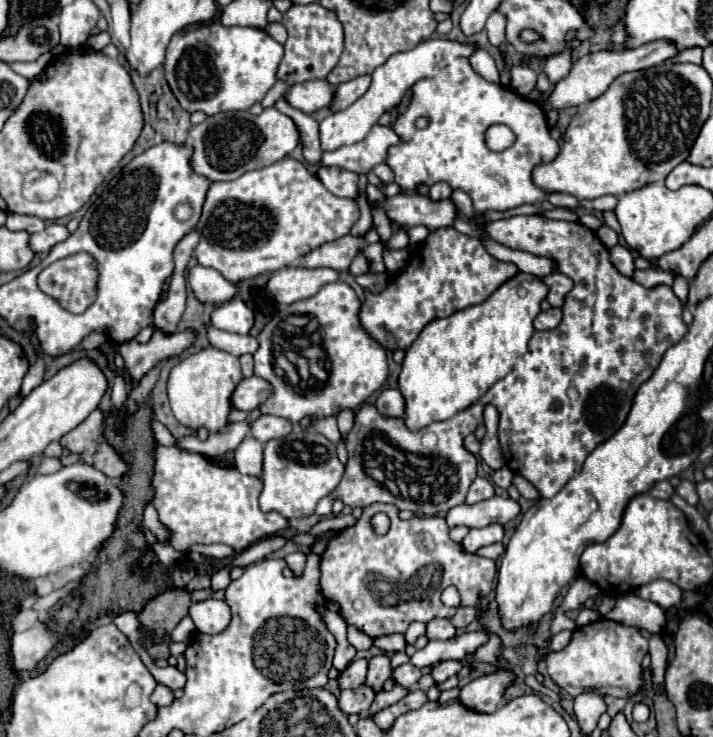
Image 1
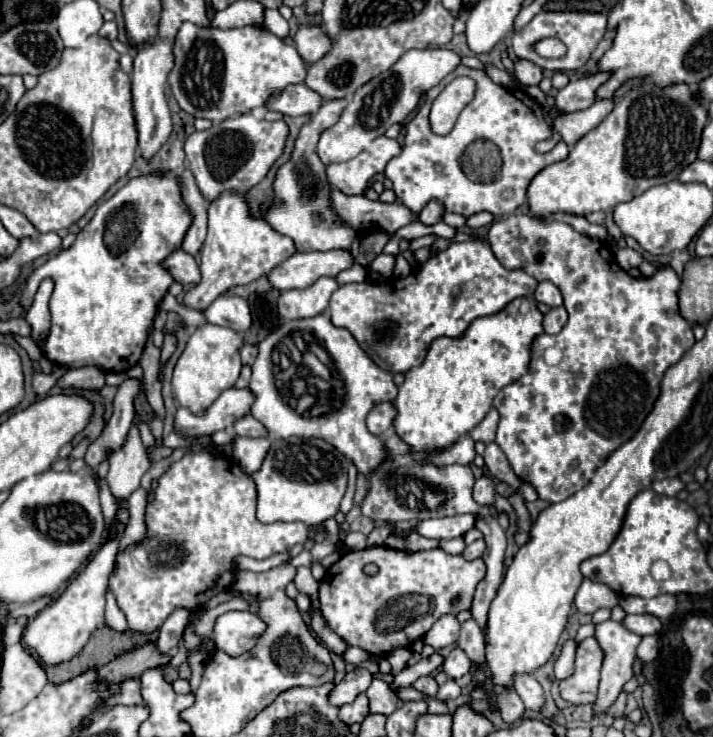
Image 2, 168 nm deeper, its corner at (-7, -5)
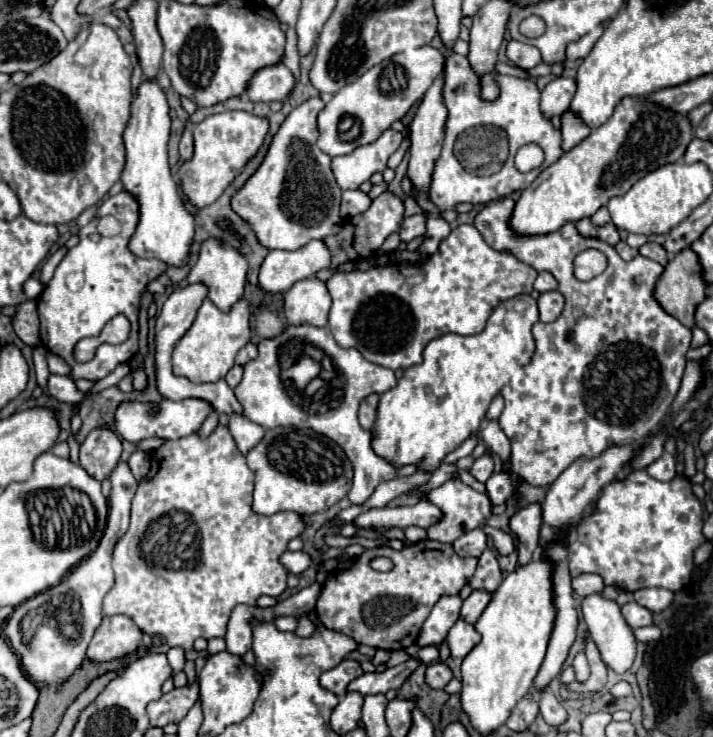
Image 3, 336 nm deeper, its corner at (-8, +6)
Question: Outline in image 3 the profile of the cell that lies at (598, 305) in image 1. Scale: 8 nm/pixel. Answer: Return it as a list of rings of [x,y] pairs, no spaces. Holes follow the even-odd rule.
[[[508,196],[488,202],[488,206],[484,206],[474,218],[476,230],[494,250],[506,250],[538,272],[550,272],[558,280],[558,290],[566,298],[566,306],[556,322],[534,324],[532,334],[536,340],[536,352],[520,374],[502,388],[506,410],[500,414],[498,422],[512,442],[510,460],[514,472],[532,486],[550,486],[564,468],[572,464],[572,460],[578,460],[580,456],[598,456],[612,444],[636,444],[664,420],[680,388],[692,332],[674,316],[666,314],[652,296],[652,288],[664,270],[658,262],[646,256],[636,256],[632,262],[626,262],[604,240],[580,236],[574,224],[566,224],[564,228],[544,236],[516,236],[508,228],[512,206],[514,200]],[[588,248],[604,252],[608,268],[592,280],[580,282],[574,278],[574,258]]]

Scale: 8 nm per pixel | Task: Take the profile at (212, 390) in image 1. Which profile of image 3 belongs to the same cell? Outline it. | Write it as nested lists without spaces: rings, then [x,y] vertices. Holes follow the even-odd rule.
[[[242,298],[228,312],[222,312],[212,300],[204,300],[194,324],[176,344],[172,354],[172,372],[176,376],[186,376],[192,382],[216,382],[226,376],[226,372],[234,366],[234,356],[240,348],[244,348],[250,340],[249,303]]]

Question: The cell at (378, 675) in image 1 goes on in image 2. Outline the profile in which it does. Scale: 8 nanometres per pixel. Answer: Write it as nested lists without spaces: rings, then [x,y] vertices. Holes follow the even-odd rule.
[[[373,679],[371,687],[367,689],[367,697],[369,697],[369,713],[383,713],[383,715],[391,715],[397,709],[397,695],[391,691],[391,685],[381,681],[381,679]]]

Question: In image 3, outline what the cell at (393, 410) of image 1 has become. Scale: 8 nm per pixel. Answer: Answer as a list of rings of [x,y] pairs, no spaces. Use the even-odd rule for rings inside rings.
[[[370,394],[368,398],[362,400],[360,404],[360,410],[358,410],[358,420],[360,420],[360,426],[364,430],[372,430],[372,424],[374,424],[374,418],[376,418],[376,404],[378,404],[380,396],[378,394]]]

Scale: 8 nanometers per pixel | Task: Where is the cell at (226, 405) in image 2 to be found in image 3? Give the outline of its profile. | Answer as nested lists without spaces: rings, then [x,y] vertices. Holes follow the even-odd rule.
[[[162,400],[158,404],[158,412],[154,414],[152,404],[150,402],[122,402],[116,412],[114,412],[114,432],[126,440],[126,442],[140,442],[146,438],[164,438],[164,440],[178,440],[182,436],[188,436],[196,430],[200,430],[202,422],[206,420],[206,416],[212,412],[212,408],[208,408],[208,404],[204,404],[204,400],[182,400],[182,402],[174,402],[174,400]]]

